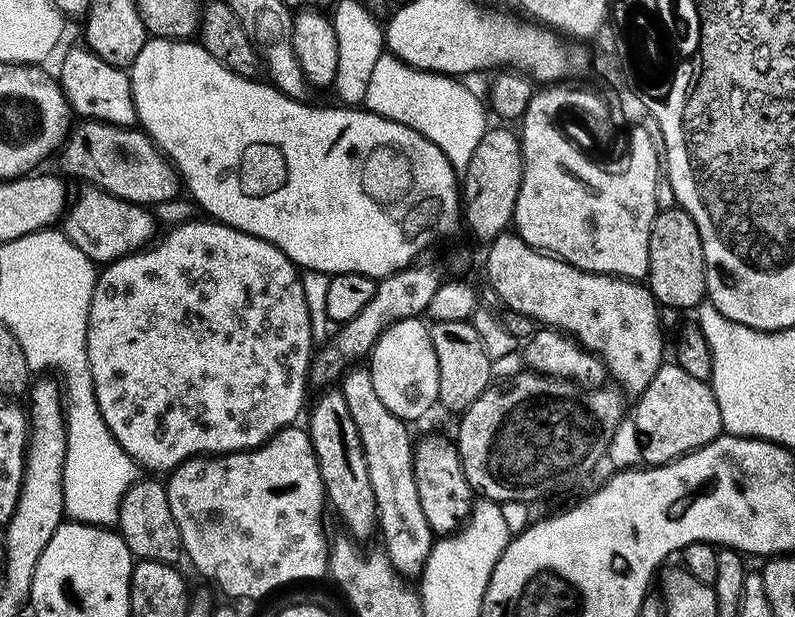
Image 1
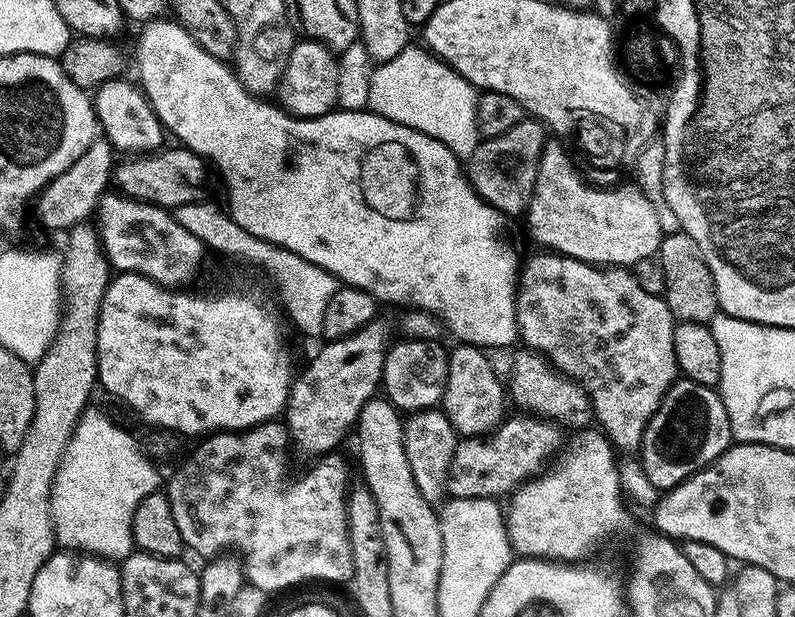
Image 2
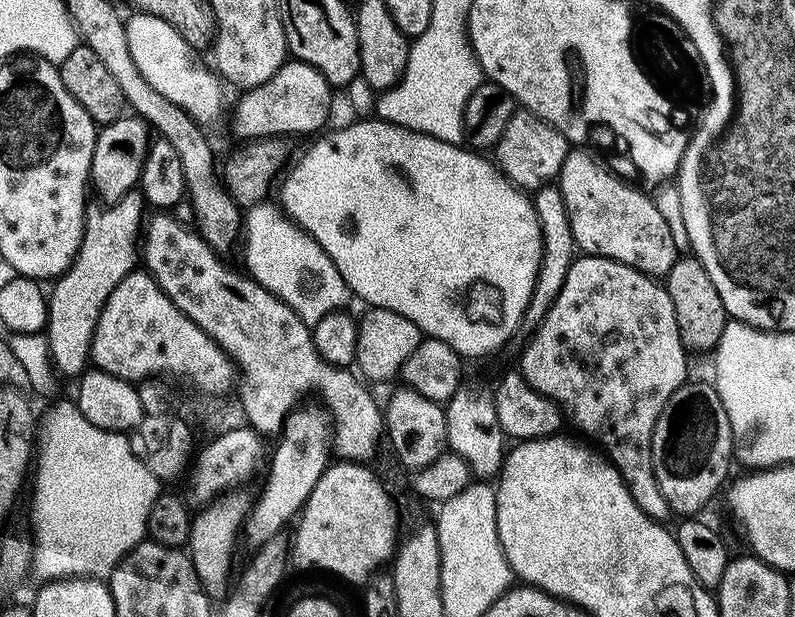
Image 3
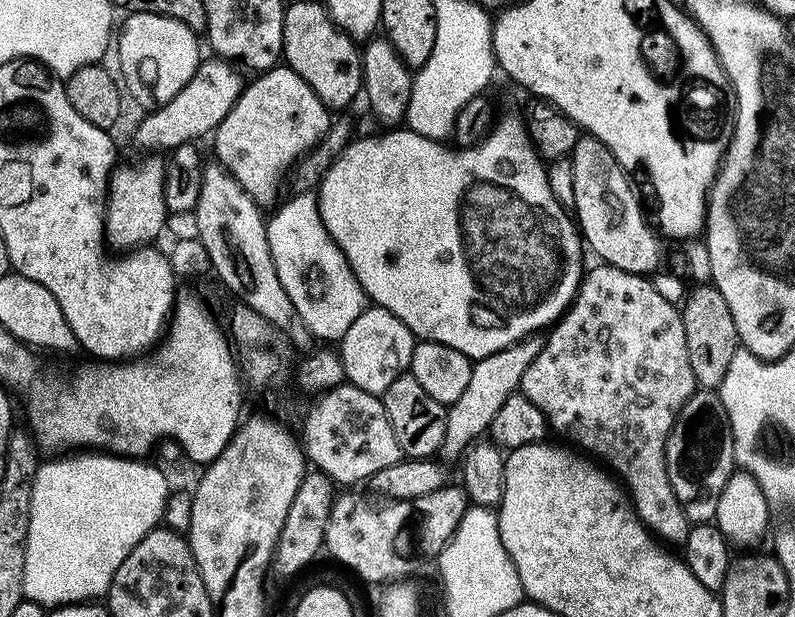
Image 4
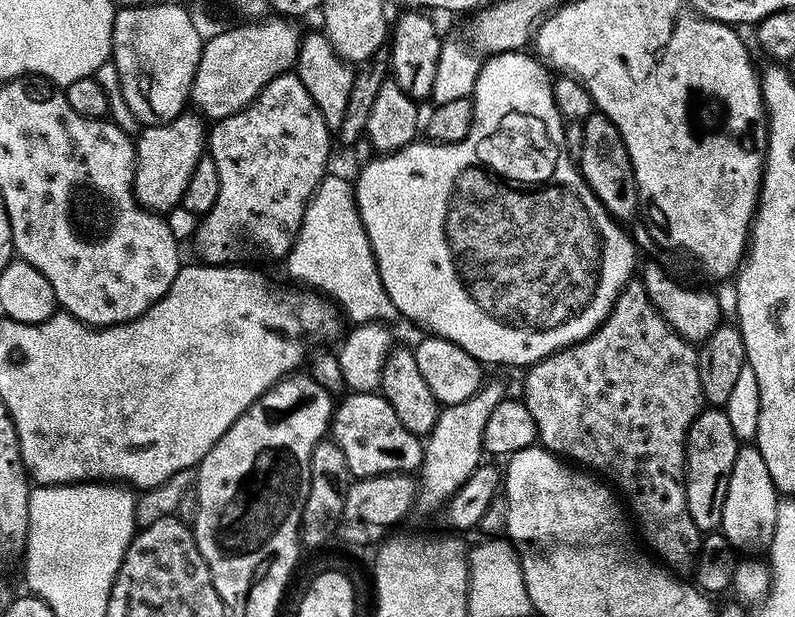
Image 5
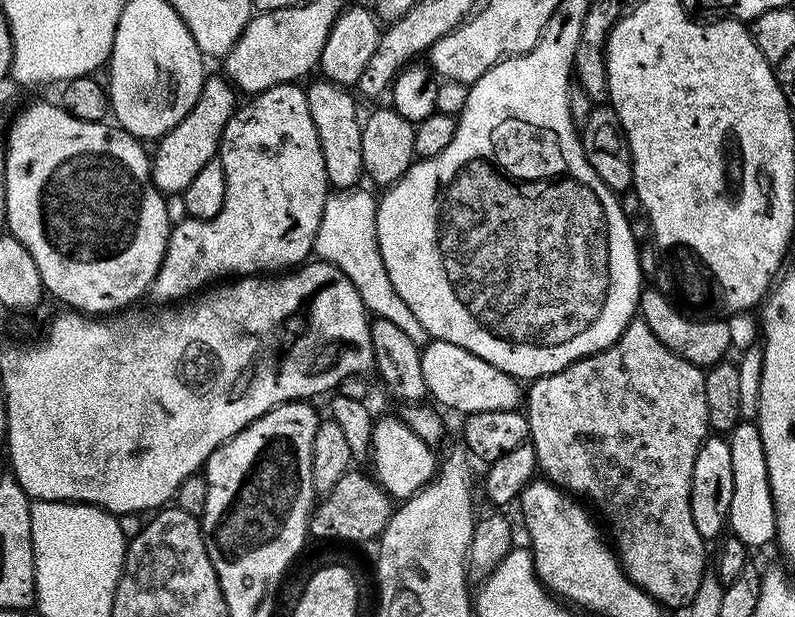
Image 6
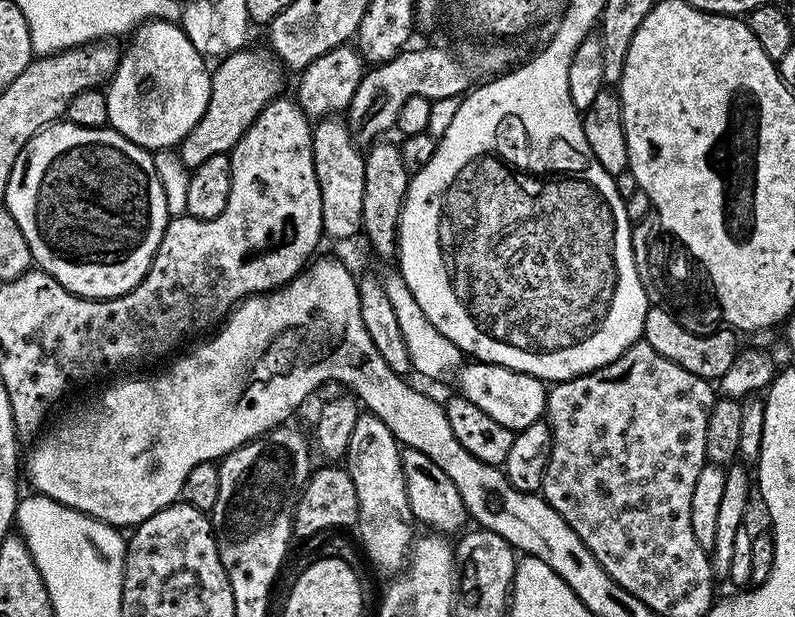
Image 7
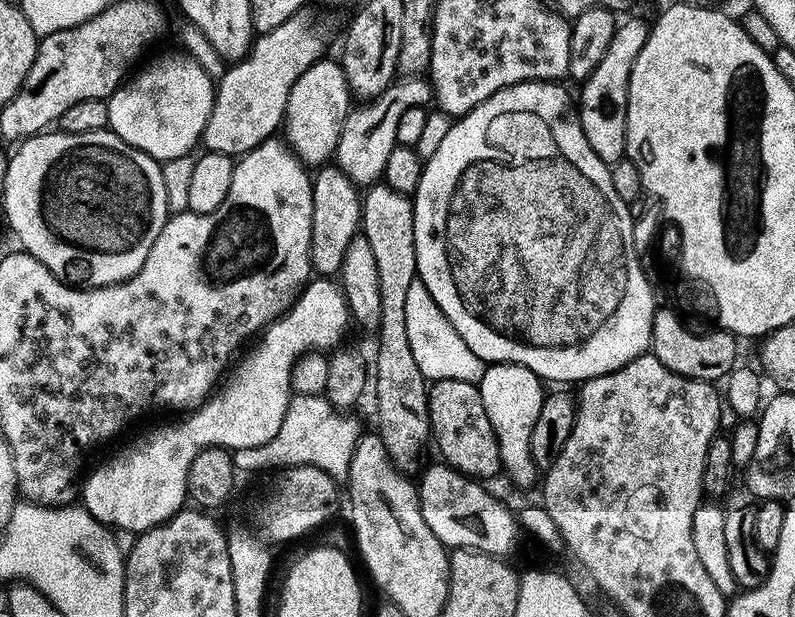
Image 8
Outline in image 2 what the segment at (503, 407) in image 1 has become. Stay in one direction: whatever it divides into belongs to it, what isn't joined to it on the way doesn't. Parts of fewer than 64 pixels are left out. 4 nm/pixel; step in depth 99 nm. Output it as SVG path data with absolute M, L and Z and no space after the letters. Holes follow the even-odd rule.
M531 414L515 415L501 419L487 434L457 439L446 477L446 492L451 499L507 497L557 455L562 439L555 423Z

